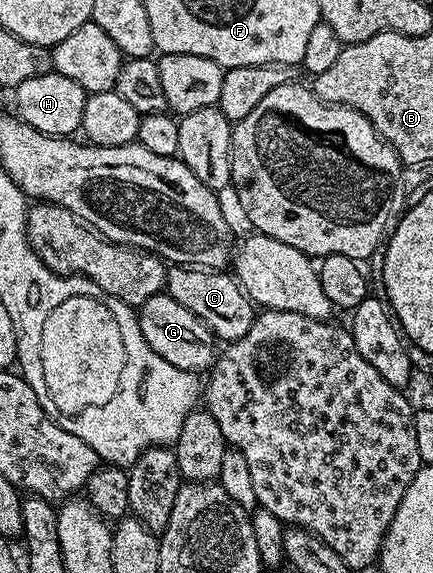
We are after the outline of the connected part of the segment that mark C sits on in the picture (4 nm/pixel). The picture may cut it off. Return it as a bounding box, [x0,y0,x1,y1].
[165,265,257,343]

